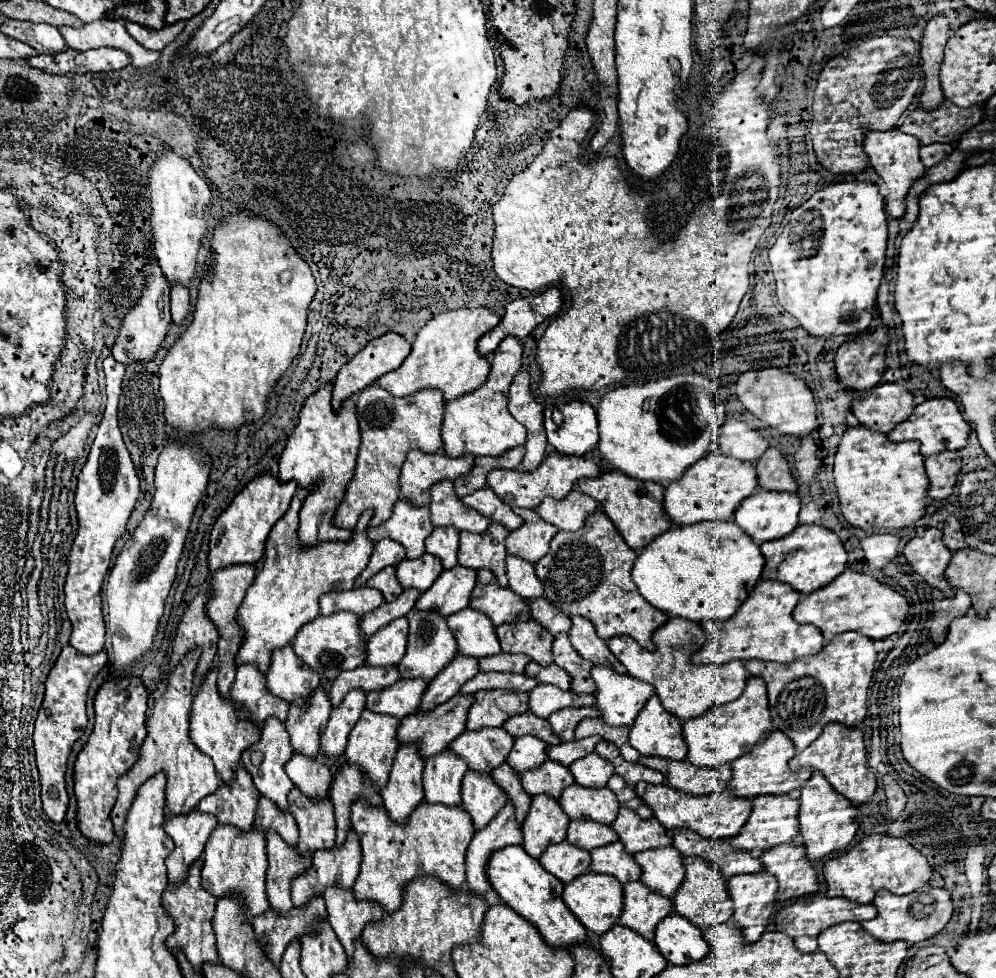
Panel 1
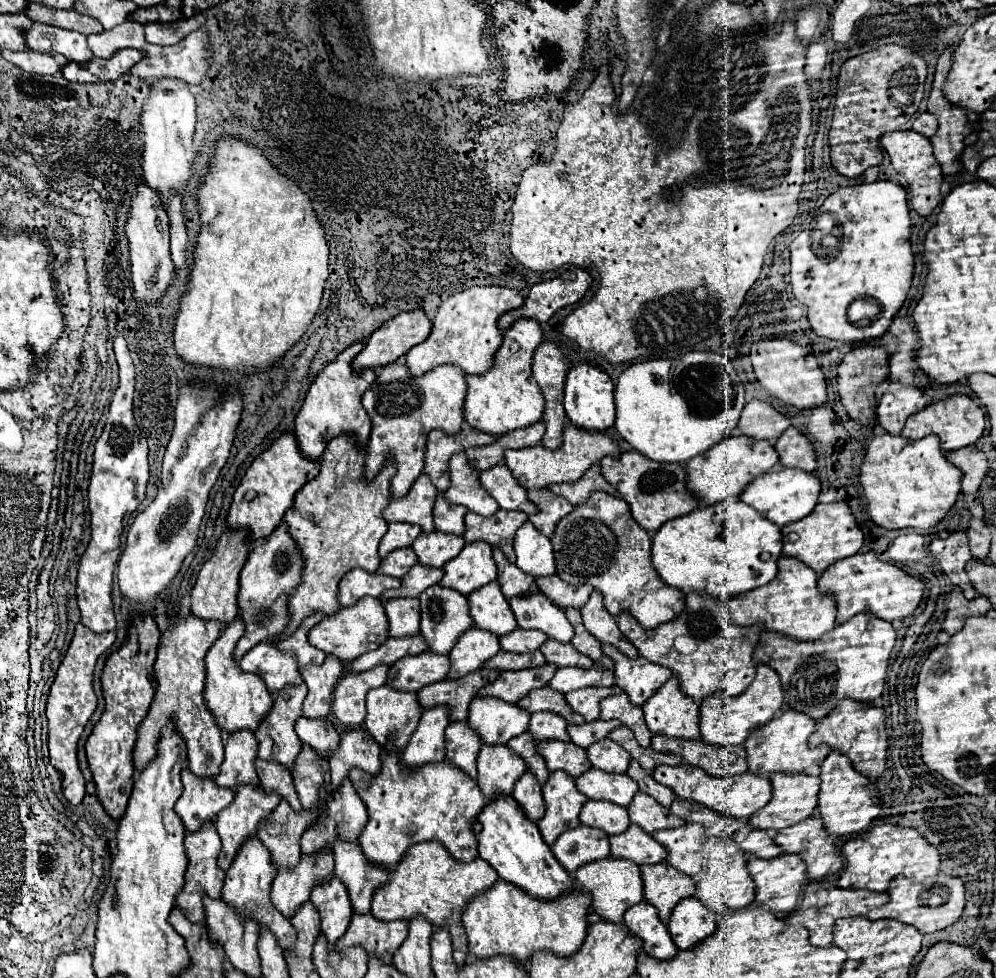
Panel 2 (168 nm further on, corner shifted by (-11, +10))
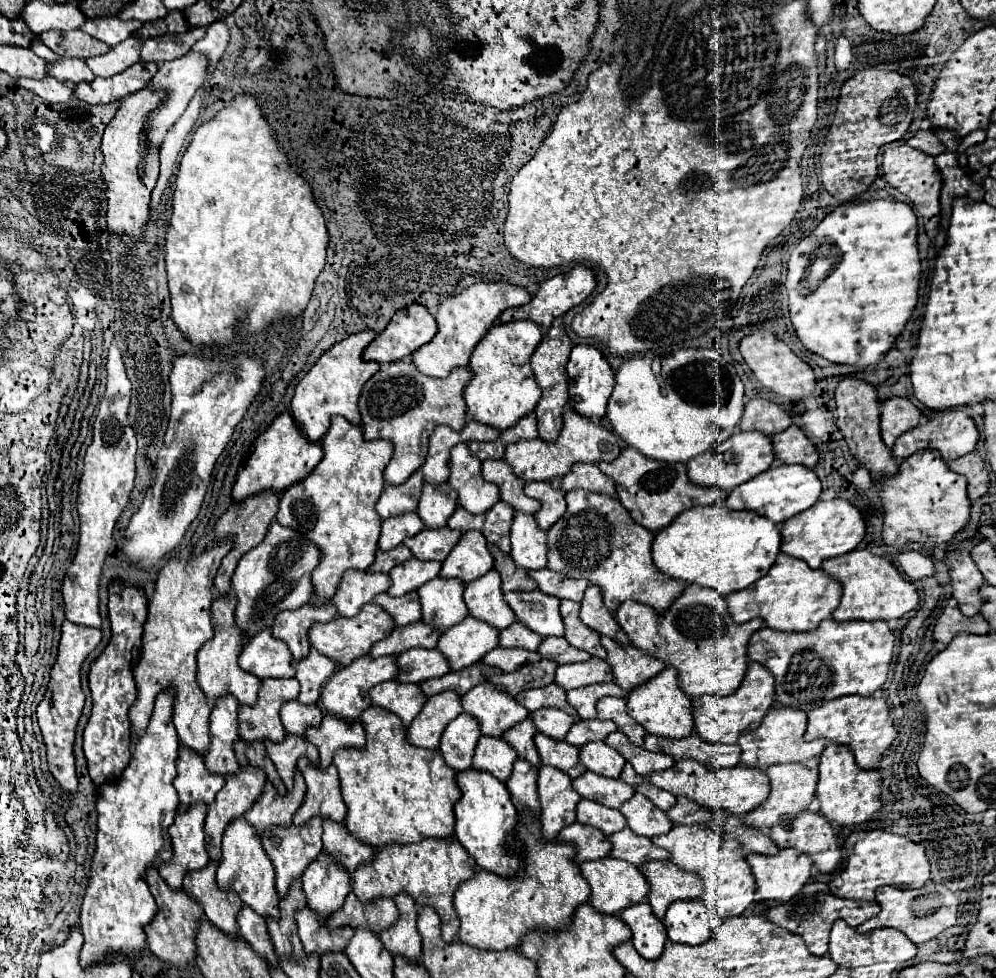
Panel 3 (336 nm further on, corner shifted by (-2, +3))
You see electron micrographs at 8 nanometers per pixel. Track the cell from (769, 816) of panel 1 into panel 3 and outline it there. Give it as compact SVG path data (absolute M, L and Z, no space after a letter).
M803 763L799 765L773 765L765 771L771 781L771 793L757 809L747 813L743 817L743 825L753 825L753 829L771 829L775 825L785 825L789 819L797 817L801 811L805 811L813 797L815 797L815 785L817 785L817 773L809 771Z

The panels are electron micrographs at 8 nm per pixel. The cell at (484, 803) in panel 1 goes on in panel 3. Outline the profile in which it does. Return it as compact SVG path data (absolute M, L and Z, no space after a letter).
M481 737L475 755L473 755L473 769L487 771L505 783L513 771L513 763L517 761L517 753L499 737Z

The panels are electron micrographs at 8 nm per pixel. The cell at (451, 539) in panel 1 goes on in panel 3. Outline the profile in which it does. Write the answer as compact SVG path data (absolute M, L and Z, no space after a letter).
M423 483L423 495L417 507L417 515L427 529L441 529L457 509L457 495L449 485Z

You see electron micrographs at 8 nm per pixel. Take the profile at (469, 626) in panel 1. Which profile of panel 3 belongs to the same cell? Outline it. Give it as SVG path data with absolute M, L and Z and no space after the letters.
M495 569L485 573L481 579L469 583L469 587L465 587L463 599L471 617L485 621L499 631L515 623L513 611L503 601L501 579Z

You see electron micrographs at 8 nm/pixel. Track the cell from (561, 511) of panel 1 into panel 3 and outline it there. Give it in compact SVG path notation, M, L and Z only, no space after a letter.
M595 463L573 465L571 473L561 479L561 491L569 493L571 489L585 489L591 493L603 493L615 497L615 483L599 471Z

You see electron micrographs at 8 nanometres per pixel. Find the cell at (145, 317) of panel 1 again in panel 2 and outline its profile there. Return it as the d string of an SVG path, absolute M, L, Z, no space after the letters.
M146 182L136 186L130 204L130 216L126 222L126 238L128 238L128 252L130 252L130 270L136 290L136 304L128 308L126 314L134 314L142 302L156 302L164 290L174 280L174 264L170 258L170 234L168 234L168 216L162 208L162 198L158 190L150 188Z

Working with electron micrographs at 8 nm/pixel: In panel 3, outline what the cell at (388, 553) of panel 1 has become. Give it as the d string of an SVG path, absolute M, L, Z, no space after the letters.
M405 513L399 517L385 519L381 523L381 537L379 537L379 549L389 551L403 543L403 539L417 535L423 529L423 523L417 513Z

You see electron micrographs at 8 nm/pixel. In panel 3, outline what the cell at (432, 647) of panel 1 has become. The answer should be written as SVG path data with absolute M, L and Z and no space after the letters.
M435 577L433 581L417 589L421 599L423 623L433 625L439 633L461 623L465 615L469 615L463 603L463 589L465 587L461 585L461 581L443 577Z

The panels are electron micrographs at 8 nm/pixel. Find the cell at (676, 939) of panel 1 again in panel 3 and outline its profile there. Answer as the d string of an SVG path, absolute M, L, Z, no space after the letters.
M677 901L669 905L663 925L667 929L667 937L675 943L697 945L705 943L711 935L707 909L701 901Z

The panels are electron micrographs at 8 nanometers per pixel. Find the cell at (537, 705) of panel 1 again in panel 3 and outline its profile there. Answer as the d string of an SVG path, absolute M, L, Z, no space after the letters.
M591 657L585 663L559 665L557 675L555 675L555 683L563 687L565 691L597 685L597 683L611 683L611 681L613 681L611 667L603 659L595 659L595 657Z

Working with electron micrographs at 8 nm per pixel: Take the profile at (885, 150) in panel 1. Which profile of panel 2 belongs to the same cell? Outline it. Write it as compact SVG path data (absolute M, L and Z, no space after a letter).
M898 130L898 132L888 132L880 138L882 148L888 152L892 166L896 168L898 174L902 174L908 180L908 194L910 194L910 204L920 216L930 216L936 206L942 204L942 170L932 154L932 144L928 138L922 138L922 134L912 132L912 130Z

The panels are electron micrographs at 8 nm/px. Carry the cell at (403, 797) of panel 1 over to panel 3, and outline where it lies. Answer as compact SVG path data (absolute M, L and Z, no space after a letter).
M453 691L439 693L437 697L427 699L421 713L413 719L407 729L407 741L421 749L435 751L439 747L439 739L449 721L453 721L461 713L461 699Z

